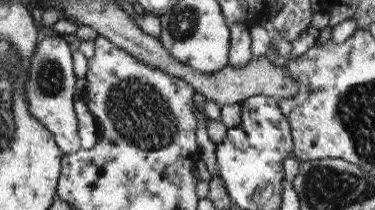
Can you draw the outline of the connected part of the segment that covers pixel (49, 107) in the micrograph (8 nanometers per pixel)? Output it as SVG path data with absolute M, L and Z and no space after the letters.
M46 36L39 42L34 58L31 58L25 97L31 115L35 115L54 134L64 158L79 152L79 134L77 134L77 118L73 110L75 106L73 96L75 96L75 72L71 68L69 44L61 36Z

